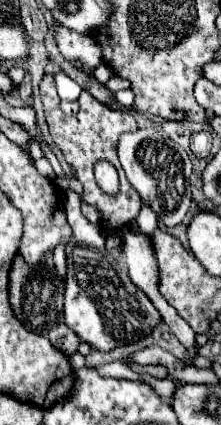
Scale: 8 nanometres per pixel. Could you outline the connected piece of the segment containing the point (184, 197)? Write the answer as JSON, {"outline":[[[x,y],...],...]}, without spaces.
{"outline":[[[146,127],[146,129],[136,129],[120,135],[118,157],[132,187],[156,211],[162,229],[170,229],[178,225],[186,217],[192,201],[190,183],[188,183],[192,173],[192,163],[188,153],[178,143],[174,143],[168,135],[164,135],[164,131],[156,127]]]}

